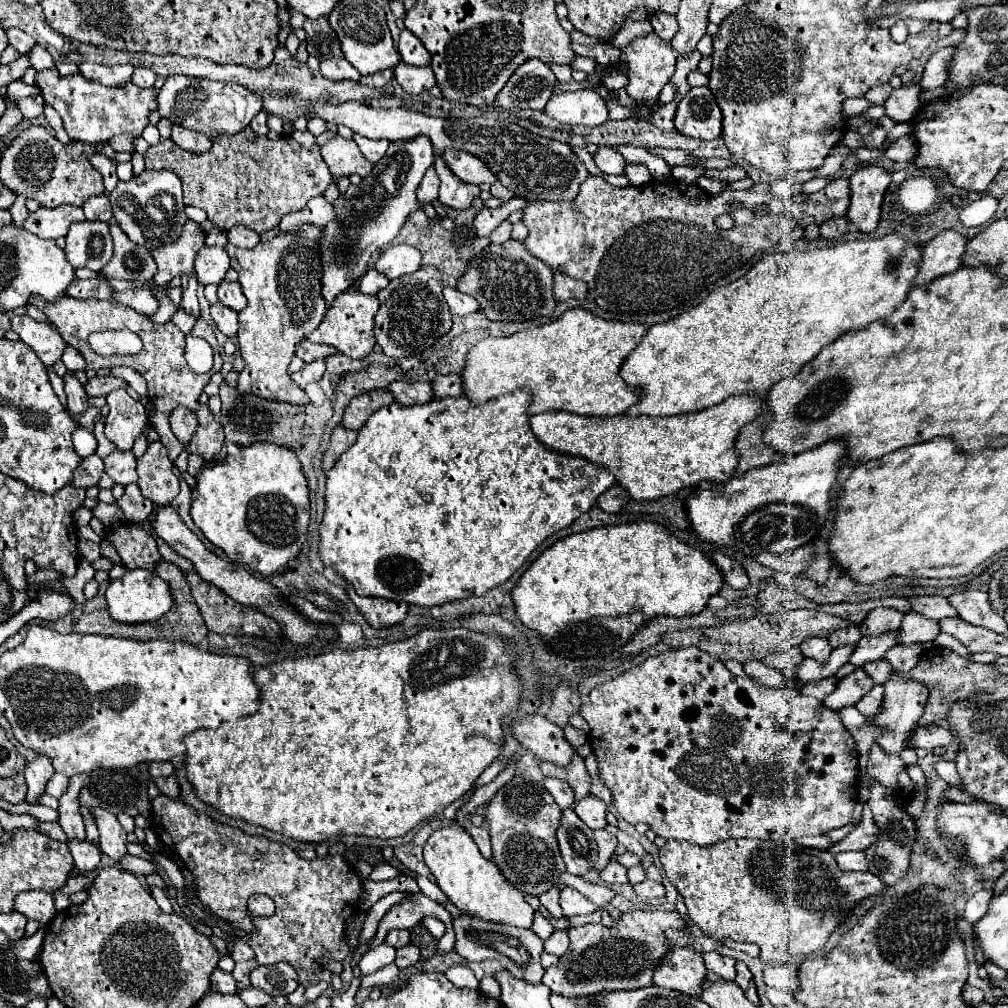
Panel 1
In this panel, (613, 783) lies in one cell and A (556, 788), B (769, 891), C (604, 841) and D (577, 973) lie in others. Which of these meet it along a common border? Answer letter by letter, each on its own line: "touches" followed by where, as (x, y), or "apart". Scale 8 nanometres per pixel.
A: apart
B: touches (724, 839)
C: apart
D: apart

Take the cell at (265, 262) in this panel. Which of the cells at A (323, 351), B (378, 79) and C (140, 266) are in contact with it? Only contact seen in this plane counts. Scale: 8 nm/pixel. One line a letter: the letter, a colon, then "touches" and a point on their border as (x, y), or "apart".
A: touches (298, 345)
B: apart
C: apart

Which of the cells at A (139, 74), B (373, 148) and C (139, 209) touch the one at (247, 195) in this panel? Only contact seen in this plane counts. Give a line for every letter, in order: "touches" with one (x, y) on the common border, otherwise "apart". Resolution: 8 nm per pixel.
A: apart
B: apart
C: touches (176, 176)

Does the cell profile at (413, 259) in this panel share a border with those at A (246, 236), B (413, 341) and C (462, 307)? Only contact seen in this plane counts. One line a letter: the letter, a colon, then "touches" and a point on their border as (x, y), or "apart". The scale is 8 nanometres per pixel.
A: apart
B: touches (406, 273)
C: apart

